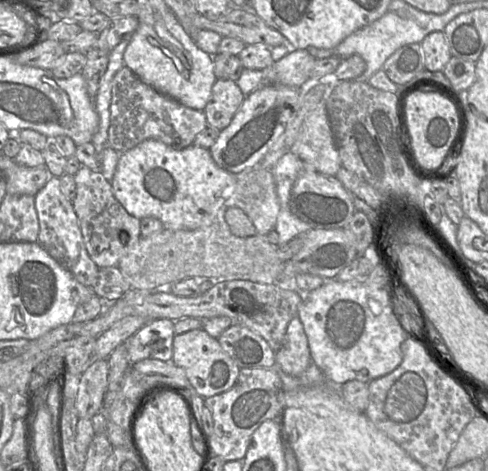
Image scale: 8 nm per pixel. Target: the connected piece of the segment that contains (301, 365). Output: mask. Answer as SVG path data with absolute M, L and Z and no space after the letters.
M295 316L289 323L281 348L276 352L276 366L289 376L302 375L311 364L308 339L302 322Z

